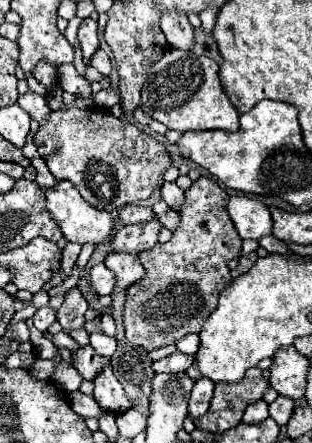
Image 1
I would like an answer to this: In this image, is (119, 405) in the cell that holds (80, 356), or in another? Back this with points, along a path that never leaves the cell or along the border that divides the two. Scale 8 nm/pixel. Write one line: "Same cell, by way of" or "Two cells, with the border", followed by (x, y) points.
Two cells, with the border (93, 381), (95, 380), (95, 377), (98, 376), (99, 373), (103, 372), (103, 369), (106, 369), (110, 365)

